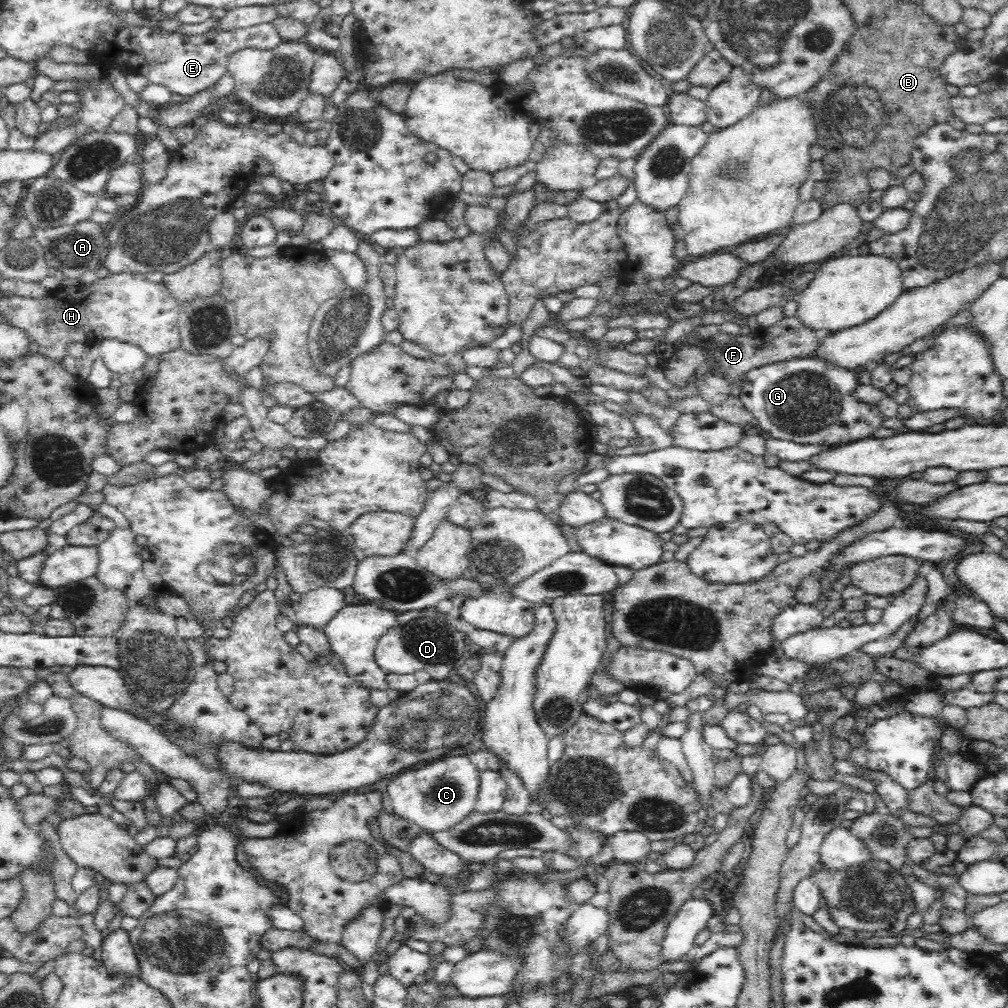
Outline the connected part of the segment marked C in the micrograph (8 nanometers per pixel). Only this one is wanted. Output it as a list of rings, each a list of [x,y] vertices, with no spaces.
[[[466,755],[439,757],[436,762],[426,762],[424,768],[408,770],[396,776],[388,784],[388,794],[393,813],[416,824],[427,833],[448,828],[462,822],[476,805],[476,794],[479,794],[481,780],[478,770],[468,762]]]

